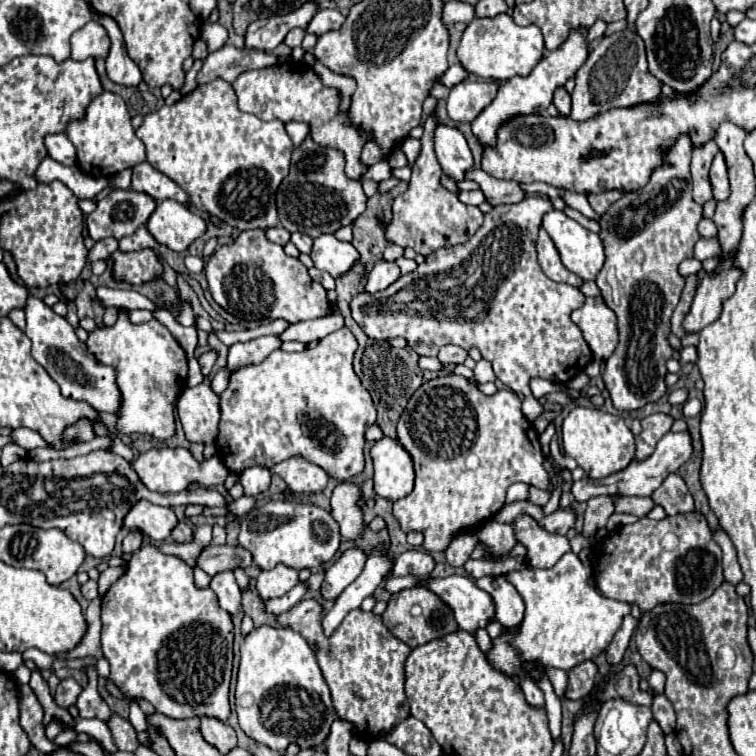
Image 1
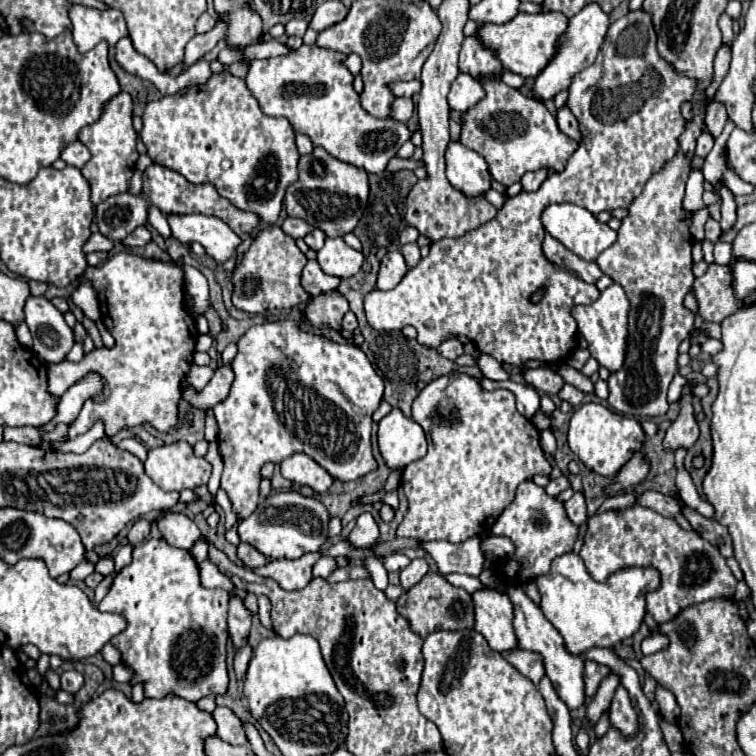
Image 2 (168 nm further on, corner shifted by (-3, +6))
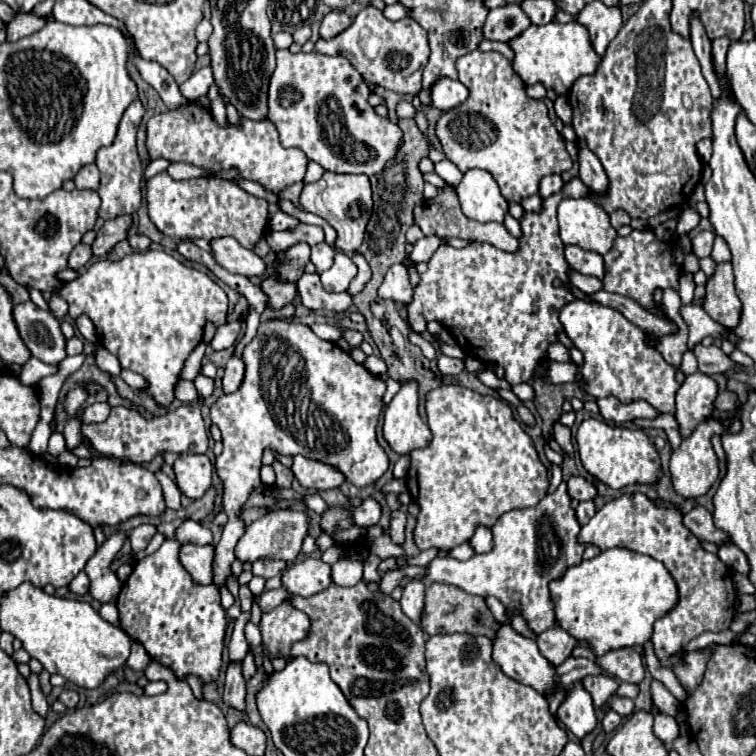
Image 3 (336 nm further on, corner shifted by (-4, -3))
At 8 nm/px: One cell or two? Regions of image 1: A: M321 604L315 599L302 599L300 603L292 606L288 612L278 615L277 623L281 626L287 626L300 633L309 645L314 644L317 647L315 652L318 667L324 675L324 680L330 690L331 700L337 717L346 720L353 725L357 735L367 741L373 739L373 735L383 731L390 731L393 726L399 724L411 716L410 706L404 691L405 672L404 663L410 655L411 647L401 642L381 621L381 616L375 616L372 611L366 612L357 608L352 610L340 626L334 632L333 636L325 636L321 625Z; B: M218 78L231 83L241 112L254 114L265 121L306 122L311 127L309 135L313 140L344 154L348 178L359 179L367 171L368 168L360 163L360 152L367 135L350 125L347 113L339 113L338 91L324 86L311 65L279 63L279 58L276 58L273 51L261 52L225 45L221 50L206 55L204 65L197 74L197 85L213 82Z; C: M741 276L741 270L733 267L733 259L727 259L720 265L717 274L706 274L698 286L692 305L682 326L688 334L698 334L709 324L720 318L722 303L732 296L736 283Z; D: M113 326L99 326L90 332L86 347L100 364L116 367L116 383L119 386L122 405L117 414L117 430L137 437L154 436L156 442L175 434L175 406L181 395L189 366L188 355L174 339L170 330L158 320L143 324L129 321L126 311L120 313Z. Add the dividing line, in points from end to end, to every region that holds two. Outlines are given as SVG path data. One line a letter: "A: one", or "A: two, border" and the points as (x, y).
A: one
B: two, border (278, 63), (276, 62), (261, 69), (243, 71), (230, 82)
C: one
D: one

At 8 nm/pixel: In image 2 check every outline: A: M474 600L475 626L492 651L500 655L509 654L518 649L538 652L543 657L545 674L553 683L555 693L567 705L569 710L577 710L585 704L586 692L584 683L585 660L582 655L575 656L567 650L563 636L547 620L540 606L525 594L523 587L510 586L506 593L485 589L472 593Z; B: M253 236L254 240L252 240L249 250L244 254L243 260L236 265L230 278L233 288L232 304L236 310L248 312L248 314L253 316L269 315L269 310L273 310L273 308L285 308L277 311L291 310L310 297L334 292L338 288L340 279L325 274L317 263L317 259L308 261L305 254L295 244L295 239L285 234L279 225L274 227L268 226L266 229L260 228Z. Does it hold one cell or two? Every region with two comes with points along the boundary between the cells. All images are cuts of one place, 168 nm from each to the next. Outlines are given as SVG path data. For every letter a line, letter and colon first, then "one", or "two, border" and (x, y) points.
A: two, border (506, 592), (513, 605), (513, 627), (520, 648)
B: two, border (308, 261), (303, 267), (300, 284), (309, 297)

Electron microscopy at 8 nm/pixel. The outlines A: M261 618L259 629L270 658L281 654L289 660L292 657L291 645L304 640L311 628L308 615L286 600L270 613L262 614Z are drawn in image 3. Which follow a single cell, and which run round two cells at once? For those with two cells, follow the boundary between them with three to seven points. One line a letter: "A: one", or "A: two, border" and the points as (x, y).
A: one

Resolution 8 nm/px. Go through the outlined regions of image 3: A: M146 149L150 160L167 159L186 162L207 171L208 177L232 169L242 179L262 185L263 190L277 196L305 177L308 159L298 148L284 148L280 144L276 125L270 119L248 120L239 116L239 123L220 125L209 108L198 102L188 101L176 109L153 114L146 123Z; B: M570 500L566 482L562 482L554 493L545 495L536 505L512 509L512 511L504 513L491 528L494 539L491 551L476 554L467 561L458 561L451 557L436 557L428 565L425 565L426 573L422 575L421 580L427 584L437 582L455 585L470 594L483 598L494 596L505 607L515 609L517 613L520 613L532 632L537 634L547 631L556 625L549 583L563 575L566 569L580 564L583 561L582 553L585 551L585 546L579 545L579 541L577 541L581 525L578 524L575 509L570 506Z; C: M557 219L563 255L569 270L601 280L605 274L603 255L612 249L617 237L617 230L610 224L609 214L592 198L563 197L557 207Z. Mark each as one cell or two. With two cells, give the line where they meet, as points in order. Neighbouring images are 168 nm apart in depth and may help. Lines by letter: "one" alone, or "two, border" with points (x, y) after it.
A: one
B: one
C: two, border (563, 246), (565, 244), (575, 244), (581, 248), (597, 252), (602, 256)

